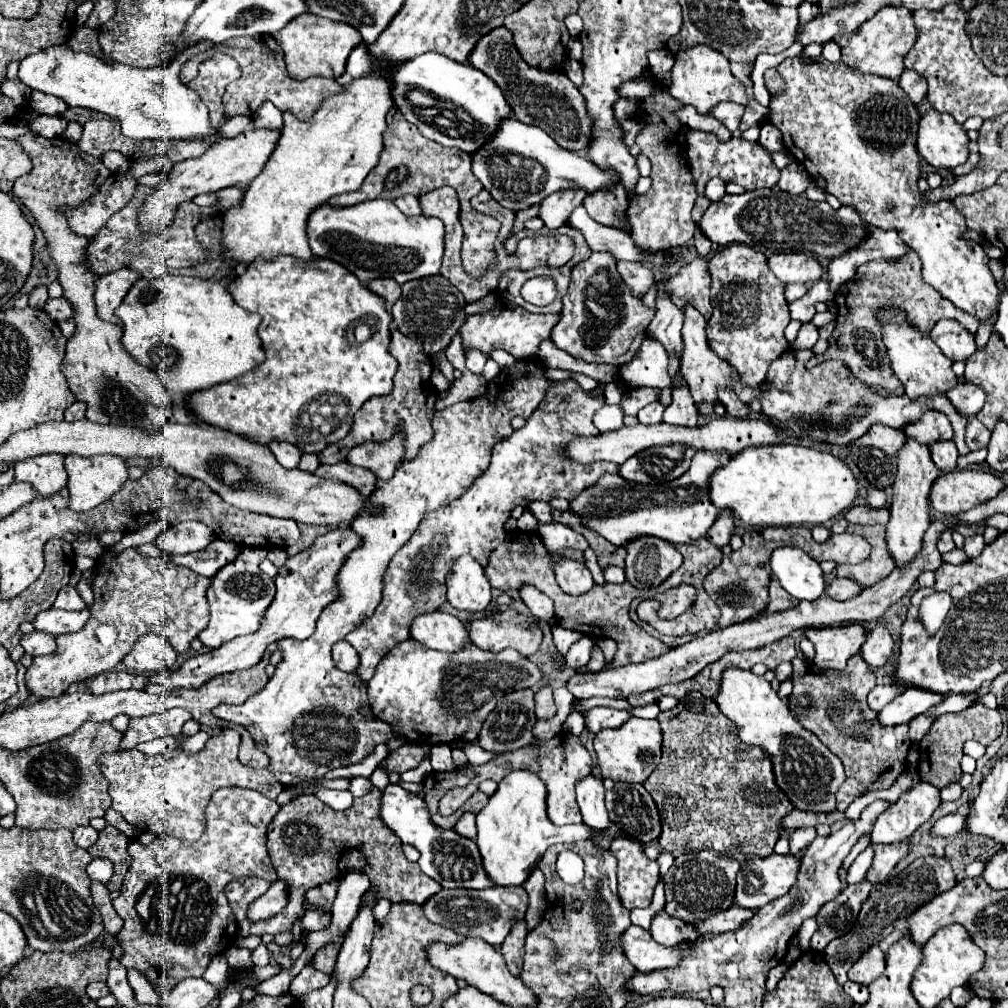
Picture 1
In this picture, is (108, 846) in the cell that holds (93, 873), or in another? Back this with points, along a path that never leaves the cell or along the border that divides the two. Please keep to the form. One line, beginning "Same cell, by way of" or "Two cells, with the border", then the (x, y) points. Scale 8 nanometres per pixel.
Two cells, with the border (93, 858), (101, 857), (112, 862), (113, 875), (112, 877), (110, 877), (110, 880), (106, 884)

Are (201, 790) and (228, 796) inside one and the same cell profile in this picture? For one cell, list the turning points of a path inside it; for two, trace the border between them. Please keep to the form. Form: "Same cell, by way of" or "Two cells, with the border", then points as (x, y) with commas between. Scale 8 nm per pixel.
Two cells, with the border (204, 832), (207, 825), (206, 811), (208, 803), (218, 789), (229, 786), (245, 787), (259, 791), (268, 799)

